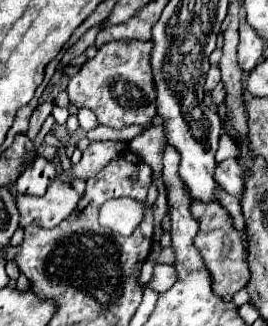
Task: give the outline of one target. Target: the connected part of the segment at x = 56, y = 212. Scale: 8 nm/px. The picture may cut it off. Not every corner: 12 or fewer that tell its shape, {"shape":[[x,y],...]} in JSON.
{"shape":[[60,179],[44,197],[18,195],[20,227],[52,229],[80,195]]}

